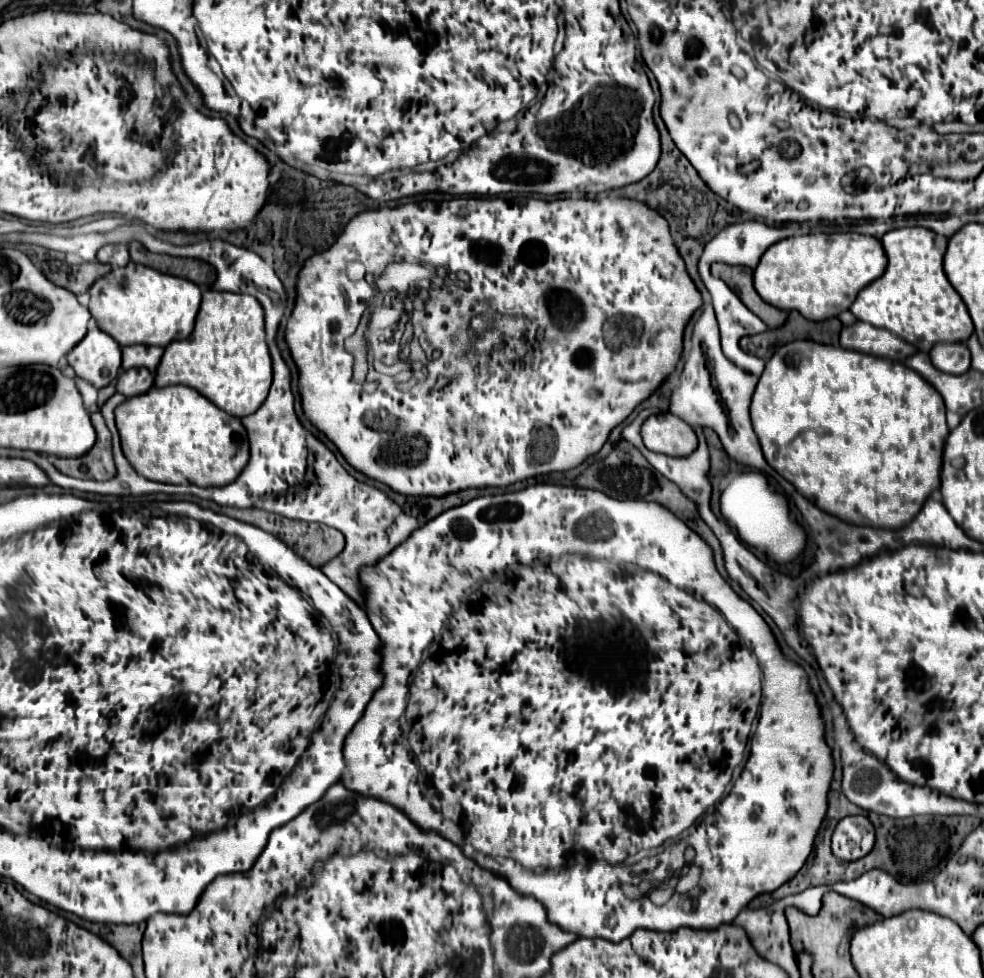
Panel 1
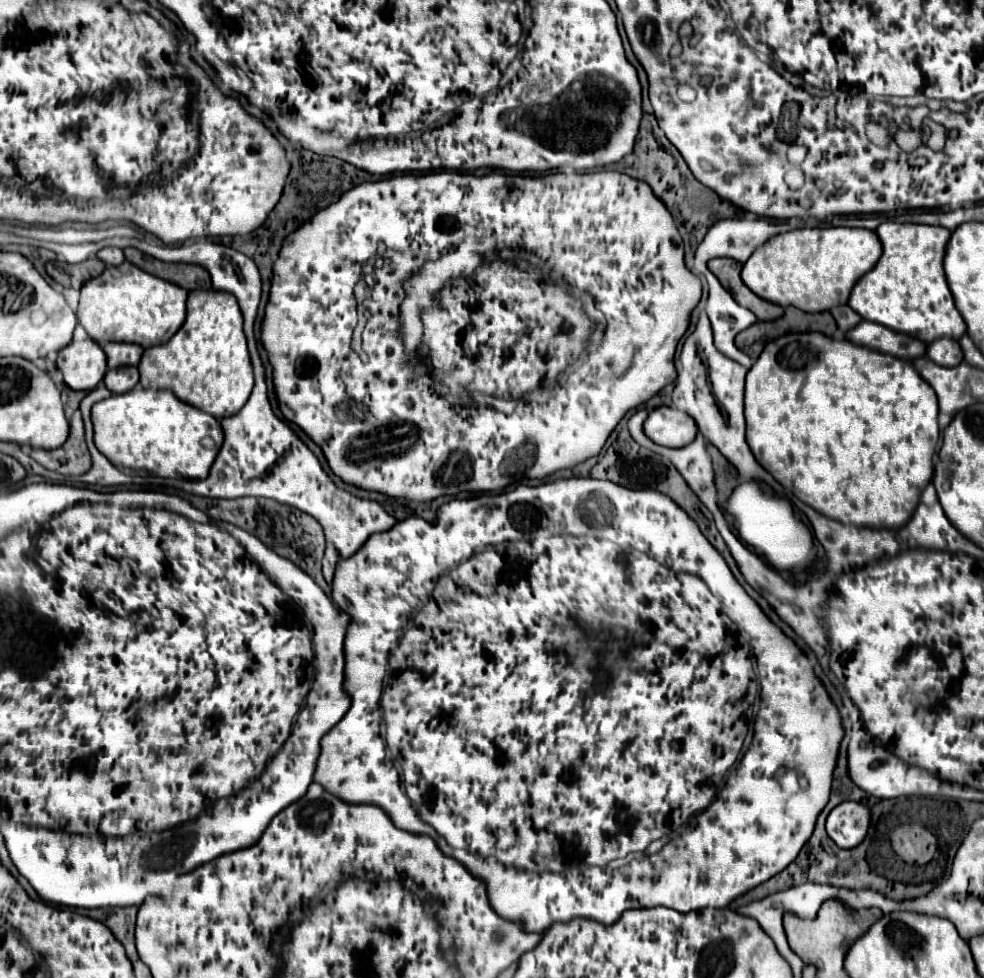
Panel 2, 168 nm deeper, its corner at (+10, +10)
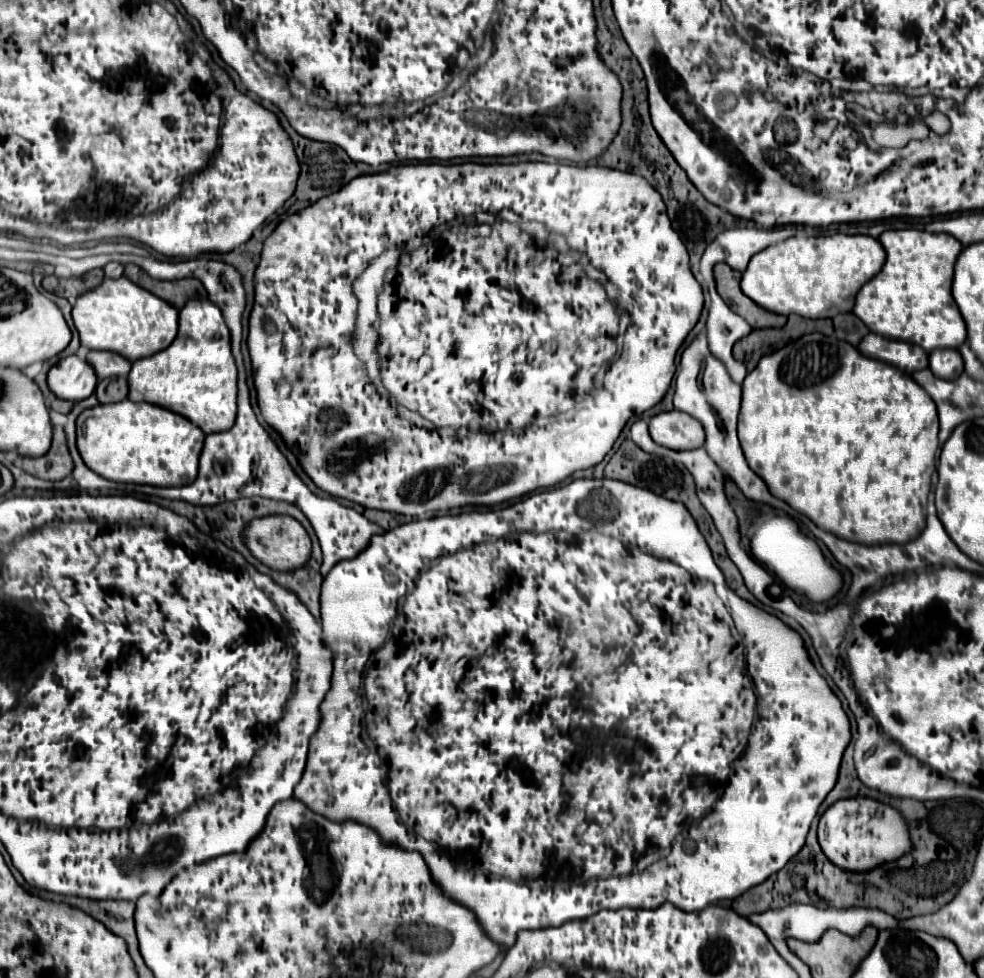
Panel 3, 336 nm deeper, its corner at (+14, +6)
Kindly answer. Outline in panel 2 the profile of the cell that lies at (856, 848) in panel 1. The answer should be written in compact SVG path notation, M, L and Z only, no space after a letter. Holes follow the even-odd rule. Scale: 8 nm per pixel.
M841 802L827 816L827 834L839 848L859 846L869 830L871 812L861 802Z

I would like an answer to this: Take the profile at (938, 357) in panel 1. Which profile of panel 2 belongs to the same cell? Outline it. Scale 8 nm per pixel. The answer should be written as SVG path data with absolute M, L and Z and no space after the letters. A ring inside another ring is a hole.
M939 338L927 346L927 356L933 358L939 366L959 366L963 362L963 350L957 340Z

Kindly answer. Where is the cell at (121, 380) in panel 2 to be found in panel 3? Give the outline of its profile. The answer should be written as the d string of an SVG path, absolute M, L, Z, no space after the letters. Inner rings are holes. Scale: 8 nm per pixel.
M107 378L107 380L101 380L101 382L97 384L95 394L97 394L97 398L99 398L101 404L125 400L127 394L129 394L127 378Z

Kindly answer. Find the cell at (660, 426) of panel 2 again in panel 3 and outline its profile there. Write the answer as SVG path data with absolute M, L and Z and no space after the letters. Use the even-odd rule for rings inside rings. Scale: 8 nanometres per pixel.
M679 410L653 416L649 422L649 434L657 444L673 450L701 448L705 442L703 426L695 418Z

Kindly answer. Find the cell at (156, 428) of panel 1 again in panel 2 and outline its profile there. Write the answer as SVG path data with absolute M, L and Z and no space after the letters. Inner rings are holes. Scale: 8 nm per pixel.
M135 388L125 394L113 394L93 406L91 418L95 446L101 450L101 454L105 454L105 458L109 458L109 462L113 462L113 466L117 466L117 470L133 476L203 480L209 474L209 468L223 444L223 430L219 420L181 402L171 390Z

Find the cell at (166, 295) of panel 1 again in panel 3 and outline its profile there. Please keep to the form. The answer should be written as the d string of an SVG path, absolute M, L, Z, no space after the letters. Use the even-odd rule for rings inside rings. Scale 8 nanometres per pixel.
M105 278L97 288L81 294L73 306L73 322L81 346L89 350L111 350L131 362L165 350L177 336L179 310L159 296L143 290L129 278Z

